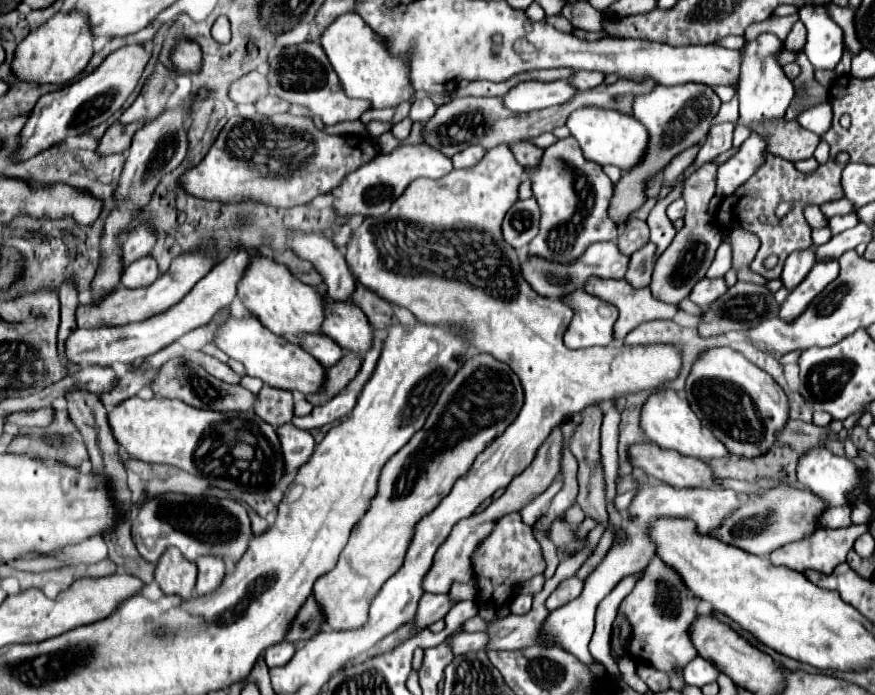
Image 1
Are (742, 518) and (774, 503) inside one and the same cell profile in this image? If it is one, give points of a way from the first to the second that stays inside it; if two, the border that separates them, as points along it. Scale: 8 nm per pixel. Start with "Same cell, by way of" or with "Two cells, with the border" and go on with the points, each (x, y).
Same cell, by way of (742, 516)

